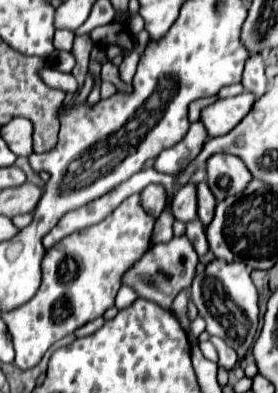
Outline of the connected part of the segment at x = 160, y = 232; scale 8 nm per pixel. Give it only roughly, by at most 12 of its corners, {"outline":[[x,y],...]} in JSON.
{"outline":[[167,207],[158,216],[152,240],[169,242],[175,218]]}

